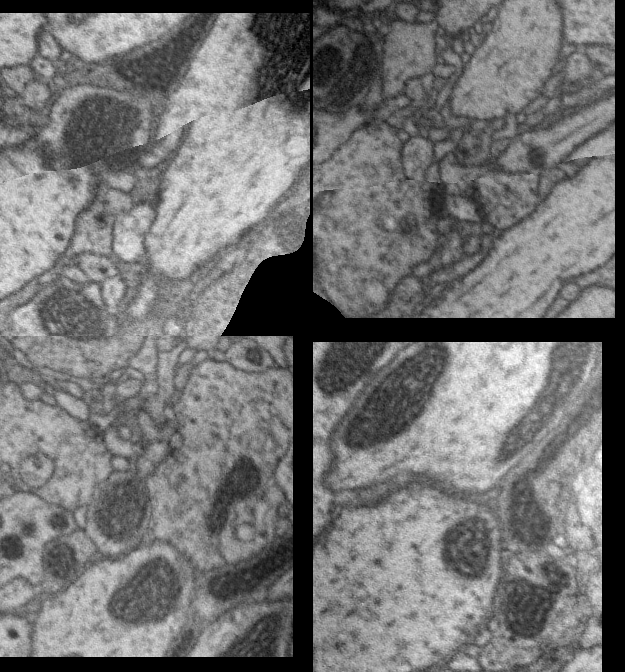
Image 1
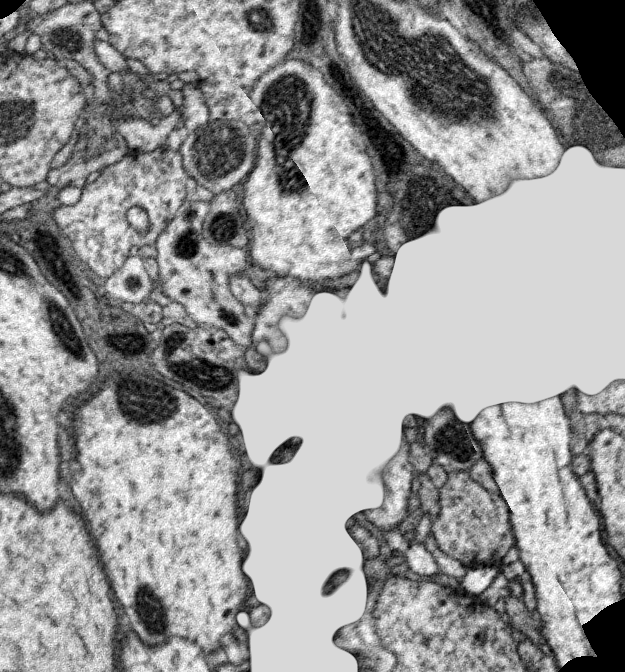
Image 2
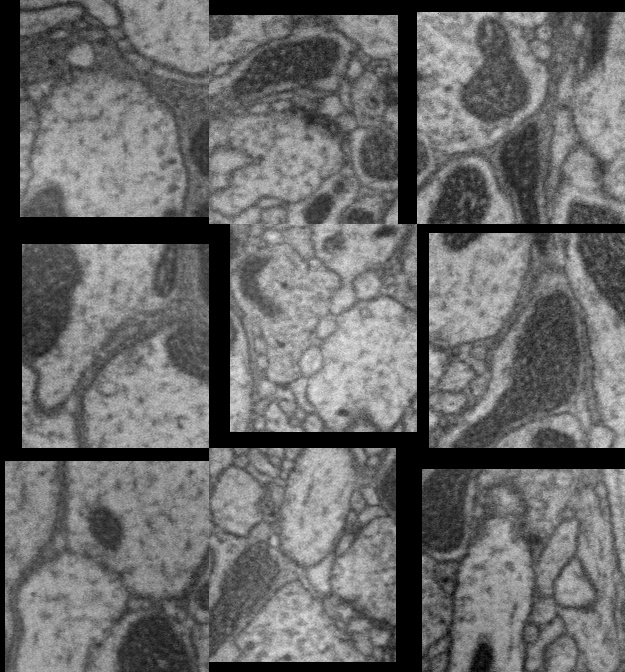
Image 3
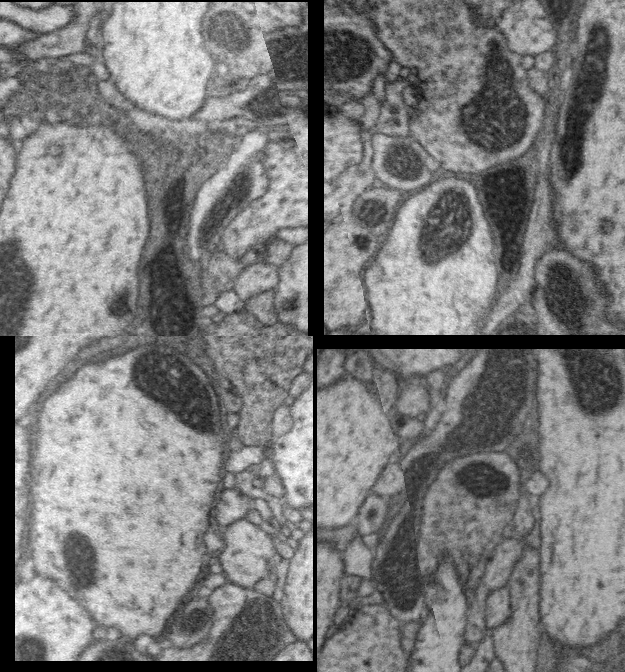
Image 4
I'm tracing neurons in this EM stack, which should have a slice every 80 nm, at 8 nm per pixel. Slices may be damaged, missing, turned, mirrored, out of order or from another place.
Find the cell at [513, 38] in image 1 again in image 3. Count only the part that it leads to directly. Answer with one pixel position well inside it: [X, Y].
[319, 495]

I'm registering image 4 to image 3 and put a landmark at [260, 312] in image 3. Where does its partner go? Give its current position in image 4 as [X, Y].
[232, 370]

